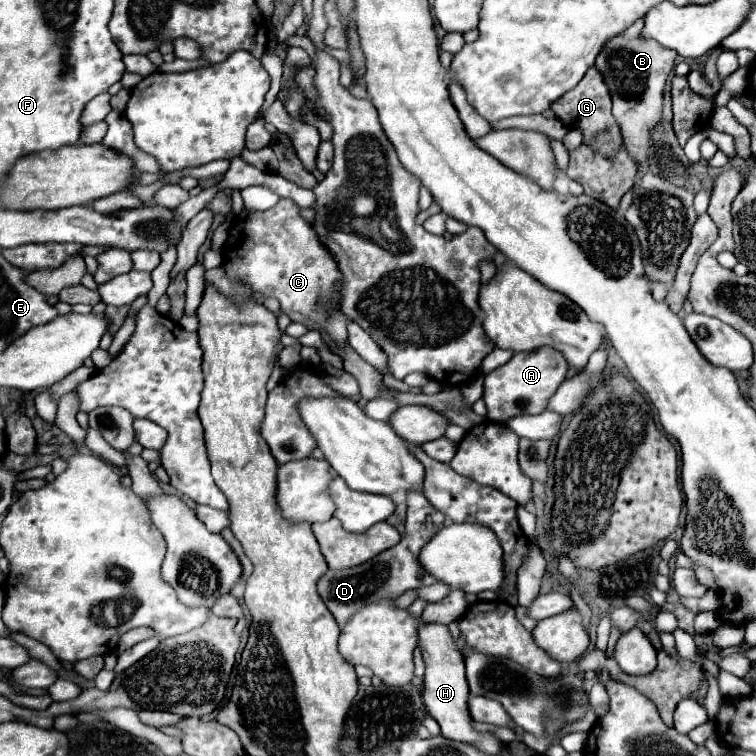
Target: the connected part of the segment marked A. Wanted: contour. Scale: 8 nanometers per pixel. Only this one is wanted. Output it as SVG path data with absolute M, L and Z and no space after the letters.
M539 348L539 352L513 354L513 358L505 366L485 376L483 400L489 412L487 418L491 422L499 422L499 420L507 420L519 414L543 412L547 406L547 400L555 394L559 384L565 380L567 370L569 370L567 362L553 348Z

